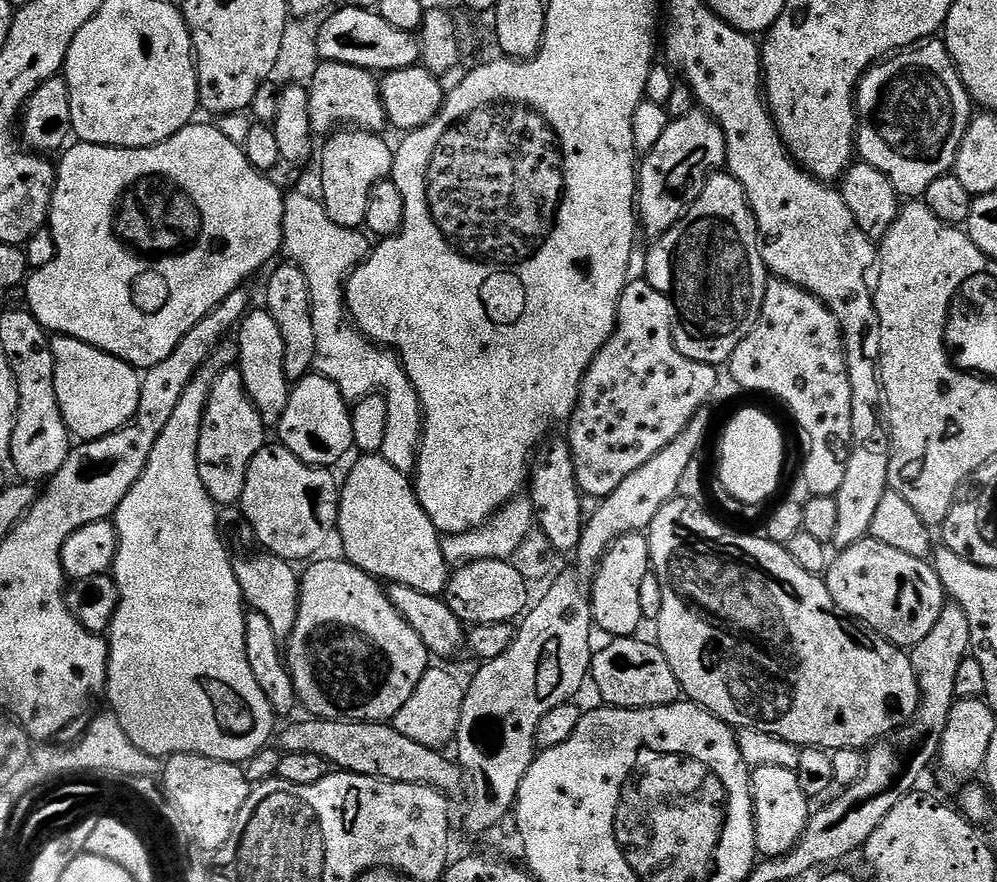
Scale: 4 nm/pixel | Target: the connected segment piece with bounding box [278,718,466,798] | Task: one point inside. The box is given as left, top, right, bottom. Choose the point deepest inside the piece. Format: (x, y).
(380, 751)

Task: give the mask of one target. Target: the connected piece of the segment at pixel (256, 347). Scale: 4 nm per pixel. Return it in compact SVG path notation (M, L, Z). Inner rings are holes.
M252 310L240 321L239 332L238 367L242 374L242 382L246 386L246 394L256 407L256 413L264 419L265 425L279 425L282 414L286 410L290 391L290 382L284 373L282 330L278 330L278 322L274 322L274 318L268 311L255 312Z

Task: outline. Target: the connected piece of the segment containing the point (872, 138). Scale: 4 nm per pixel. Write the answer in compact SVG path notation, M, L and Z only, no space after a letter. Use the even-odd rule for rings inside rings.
M932 38L873 64L861 76L856 86L856 152L863 163L886 174L901 197L920 198L930 182L949 175L955 169L958 146L962 146L962 138L973 115L974 101L964 89L952 55L943 39Z

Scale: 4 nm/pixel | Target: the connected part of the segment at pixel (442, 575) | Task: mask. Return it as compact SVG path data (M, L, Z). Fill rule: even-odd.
M382 455L362 457L349 470L348 477L342 480L336 534L338 540L340 536L343 557L376 579L406 585L431 596L441 595L447 589L450 565L442 554L441 533L430 521L426 510L422 510L409 473L390 466L390 462L386 462Z

